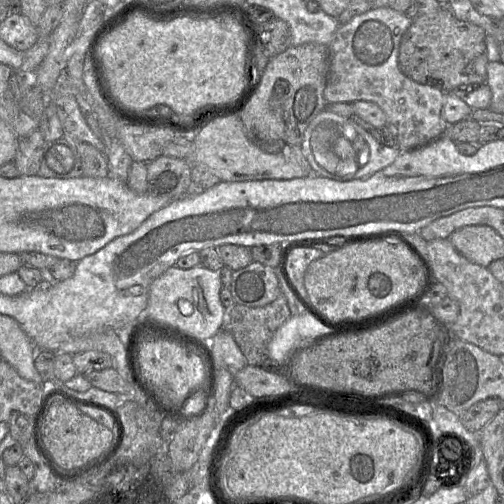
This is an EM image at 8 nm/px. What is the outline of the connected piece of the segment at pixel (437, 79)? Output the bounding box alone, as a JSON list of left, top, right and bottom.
[398,6,488,93]

